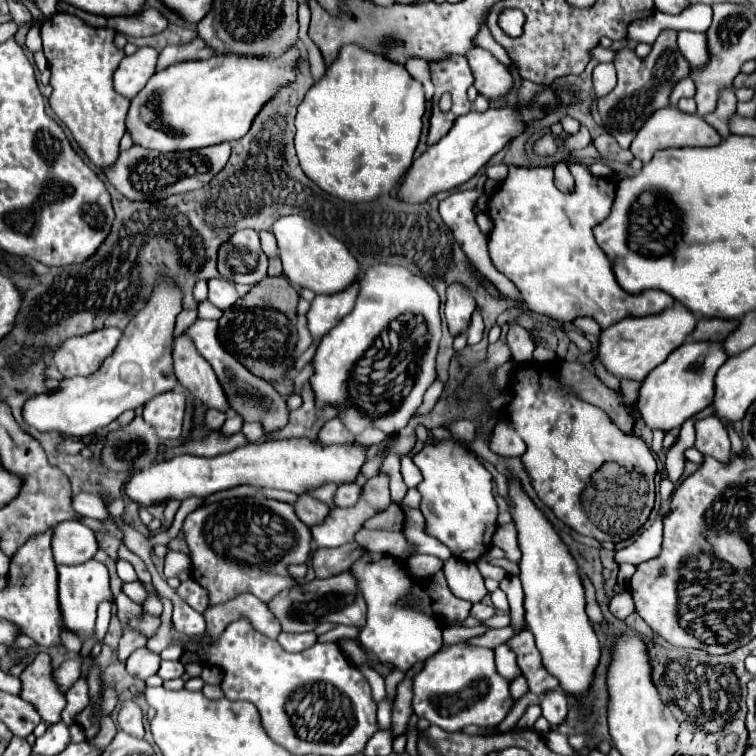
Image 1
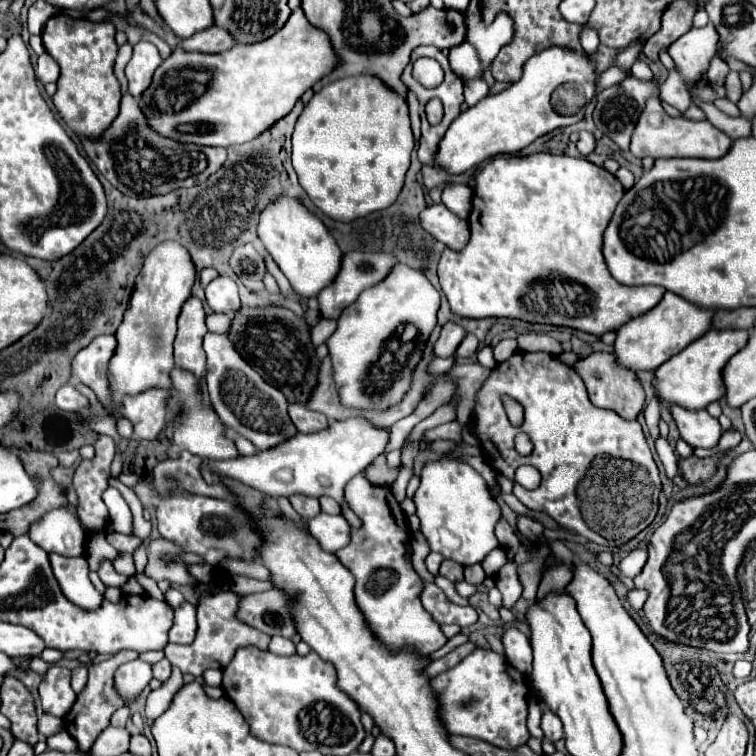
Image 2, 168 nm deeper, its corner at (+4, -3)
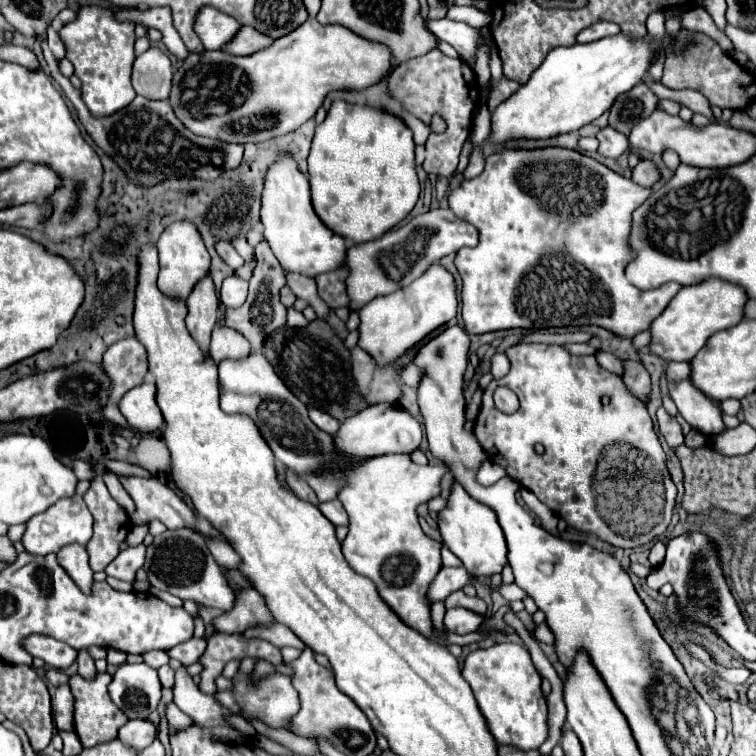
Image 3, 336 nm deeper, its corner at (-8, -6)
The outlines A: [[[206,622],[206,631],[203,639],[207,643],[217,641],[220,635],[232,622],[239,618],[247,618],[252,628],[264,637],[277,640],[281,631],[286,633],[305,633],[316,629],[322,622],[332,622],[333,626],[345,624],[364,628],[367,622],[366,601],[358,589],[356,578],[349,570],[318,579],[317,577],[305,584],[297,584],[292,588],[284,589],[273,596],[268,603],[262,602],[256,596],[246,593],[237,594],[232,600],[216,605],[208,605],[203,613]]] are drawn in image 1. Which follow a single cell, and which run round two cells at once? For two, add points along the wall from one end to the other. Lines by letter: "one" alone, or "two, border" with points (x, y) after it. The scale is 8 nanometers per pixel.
A: two, border (267, 603), (267, 608), (279, 624), (281, 630)

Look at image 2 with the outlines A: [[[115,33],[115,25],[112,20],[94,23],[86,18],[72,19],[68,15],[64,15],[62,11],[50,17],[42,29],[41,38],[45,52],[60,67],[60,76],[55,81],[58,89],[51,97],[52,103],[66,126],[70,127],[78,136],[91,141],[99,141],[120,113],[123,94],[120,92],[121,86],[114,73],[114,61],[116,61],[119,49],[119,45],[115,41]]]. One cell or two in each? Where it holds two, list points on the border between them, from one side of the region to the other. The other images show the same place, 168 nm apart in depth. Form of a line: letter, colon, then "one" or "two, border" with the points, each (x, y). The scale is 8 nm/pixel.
A: one

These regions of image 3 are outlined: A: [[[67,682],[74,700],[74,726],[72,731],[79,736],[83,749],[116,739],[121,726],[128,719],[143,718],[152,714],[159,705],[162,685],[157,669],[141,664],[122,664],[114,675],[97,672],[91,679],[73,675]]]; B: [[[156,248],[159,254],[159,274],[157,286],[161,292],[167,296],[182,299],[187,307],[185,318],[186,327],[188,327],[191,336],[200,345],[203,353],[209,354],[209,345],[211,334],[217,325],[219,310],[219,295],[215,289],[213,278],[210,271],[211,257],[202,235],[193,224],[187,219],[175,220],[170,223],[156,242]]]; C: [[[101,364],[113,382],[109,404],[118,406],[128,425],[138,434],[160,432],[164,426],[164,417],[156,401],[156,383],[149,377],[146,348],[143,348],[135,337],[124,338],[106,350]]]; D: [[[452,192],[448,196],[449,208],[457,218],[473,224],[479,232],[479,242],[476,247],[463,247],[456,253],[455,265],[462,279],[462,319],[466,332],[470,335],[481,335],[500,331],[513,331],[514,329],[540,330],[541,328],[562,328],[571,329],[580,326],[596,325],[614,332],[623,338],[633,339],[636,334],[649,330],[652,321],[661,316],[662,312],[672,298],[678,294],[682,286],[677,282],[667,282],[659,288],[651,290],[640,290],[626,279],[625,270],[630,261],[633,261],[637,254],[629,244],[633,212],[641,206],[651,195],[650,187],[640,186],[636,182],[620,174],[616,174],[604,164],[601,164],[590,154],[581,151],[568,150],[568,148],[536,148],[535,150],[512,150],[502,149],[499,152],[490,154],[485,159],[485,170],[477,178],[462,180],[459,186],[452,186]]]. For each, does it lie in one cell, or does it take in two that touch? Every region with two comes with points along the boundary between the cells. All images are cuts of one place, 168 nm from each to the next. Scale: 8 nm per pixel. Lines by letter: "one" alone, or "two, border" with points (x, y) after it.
A: two, border (112, 675), (107, 685), (107, 694), (111, 701), (129, 718)
B: two, border (209, 273), (204, 275), (191, 288), (185, 300)
C: two, border (149, 377), (132, 387), (118, 401), (117, 405)
D: one

